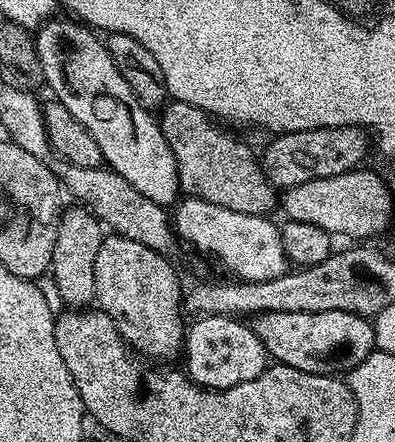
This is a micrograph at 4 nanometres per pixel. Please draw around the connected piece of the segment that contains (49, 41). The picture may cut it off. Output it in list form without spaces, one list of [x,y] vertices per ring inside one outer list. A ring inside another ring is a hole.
[[[75,18],[60,19],[47,20],[34,36],[38,62],[42,62],[44,84],[52,87],[51,95],[60,100],[62,106],[66,106],[66,110],[70,110],[70,114],[74,114],[74,118],[86,126],[86,130],[90,130],[94,142],[98,142],[98,150],[102,150],[107,167],[122,174],[122,178],[126,178],[126,182],[130,182],[138,194],[146,194],[150,202],[175,205],[181,195],[178,166],[174,162],[174,150],[170,150],[170,142],[166,142],[162,134],[159,119],[144,108],[142,102],[138,102],[134,90],[126,86],[126,78],[118,74],[118,66],[114,66],[110,58],[107,43],[103,39],[99,40],[96,37],[99,35],[87,24]]]

